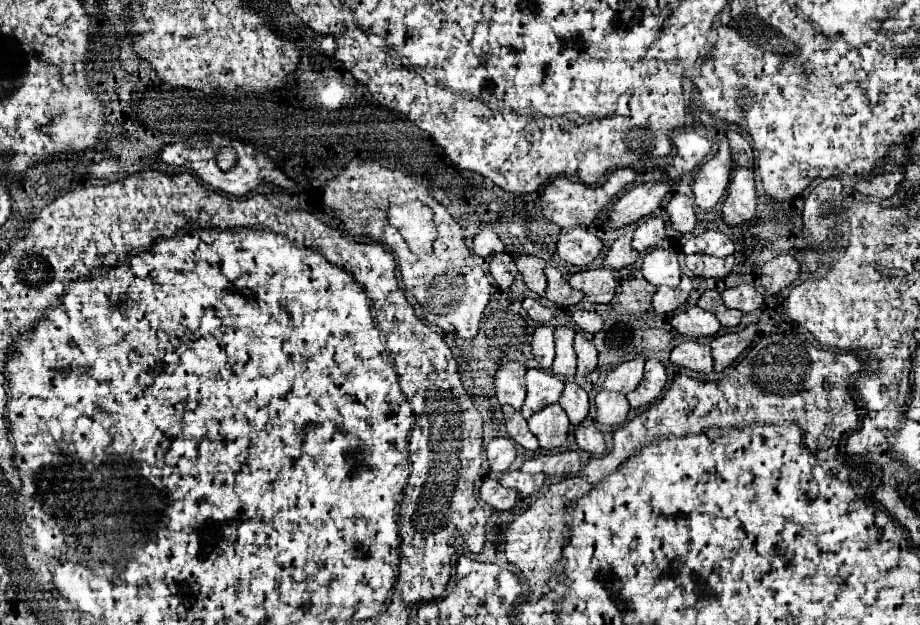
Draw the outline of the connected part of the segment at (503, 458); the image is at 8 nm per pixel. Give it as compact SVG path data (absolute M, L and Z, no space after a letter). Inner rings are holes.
M496 437L486 447L486 457L492 471L508 471L516 459L516 447L510 437Z

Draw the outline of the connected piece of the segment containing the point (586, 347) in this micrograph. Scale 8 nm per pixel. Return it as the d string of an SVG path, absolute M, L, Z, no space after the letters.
M582 331L576 333L576 339L574 339L574 349L576 349L576 355L578 355L578 375L580 377L586 377L588 373L592 373L596 369L596 363L598 363L598 351L596 347L584 337Z

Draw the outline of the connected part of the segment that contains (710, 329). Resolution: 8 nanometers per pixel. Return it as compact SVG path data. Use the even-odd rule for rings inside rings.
M698 305L676 313L670 323L680 335L688 337L706 337L706 335L716 335L720 331L720 321L716 321L712 313L700 309Z

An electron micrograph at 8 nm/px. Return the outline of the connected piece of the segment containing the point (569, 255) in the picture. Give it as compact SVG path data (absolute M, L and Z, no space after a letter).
M574 227L570 231L560 233L556 251L564 261L576 267L588 267L600 255L602 241L594 233L582 227Z

